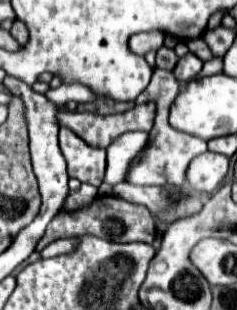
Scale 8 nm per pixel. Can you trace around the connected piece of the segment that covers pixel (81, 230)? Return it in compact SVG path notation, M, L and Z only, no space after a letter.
M97 197L89 207L77 211L77 213L59 213L47 227L45 235L37 243L37 251L43 251L51 241L63 239L63 237L81 237L81 235L95 235L99 239L115 241L115 243L131 243L131 241L143 241L153 243L157 235L155 219L153 215L141 207L127 203L119 197Z

